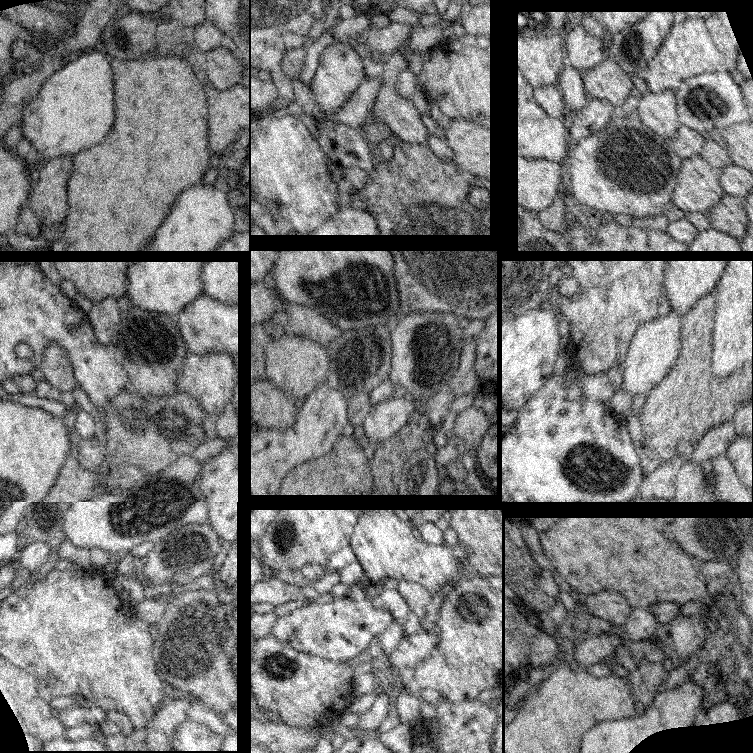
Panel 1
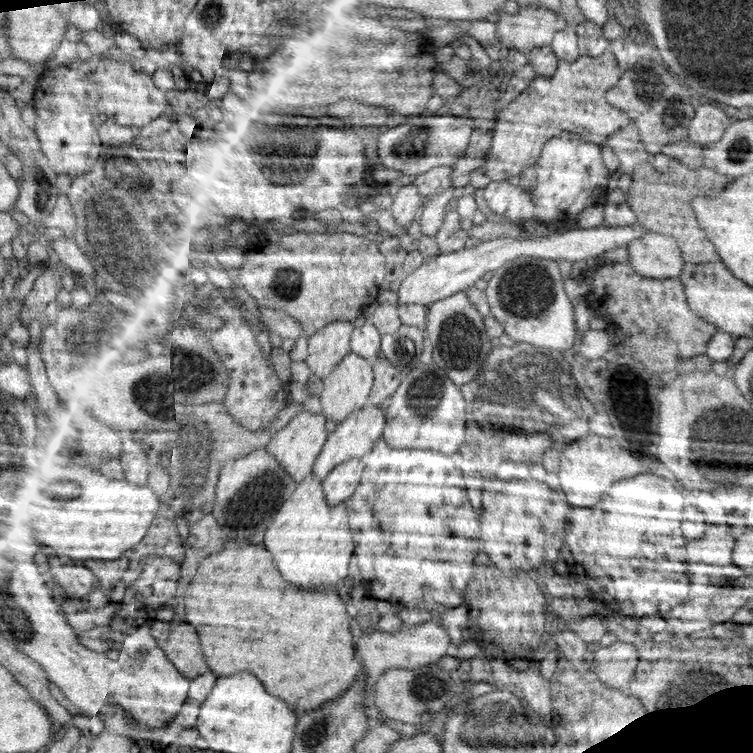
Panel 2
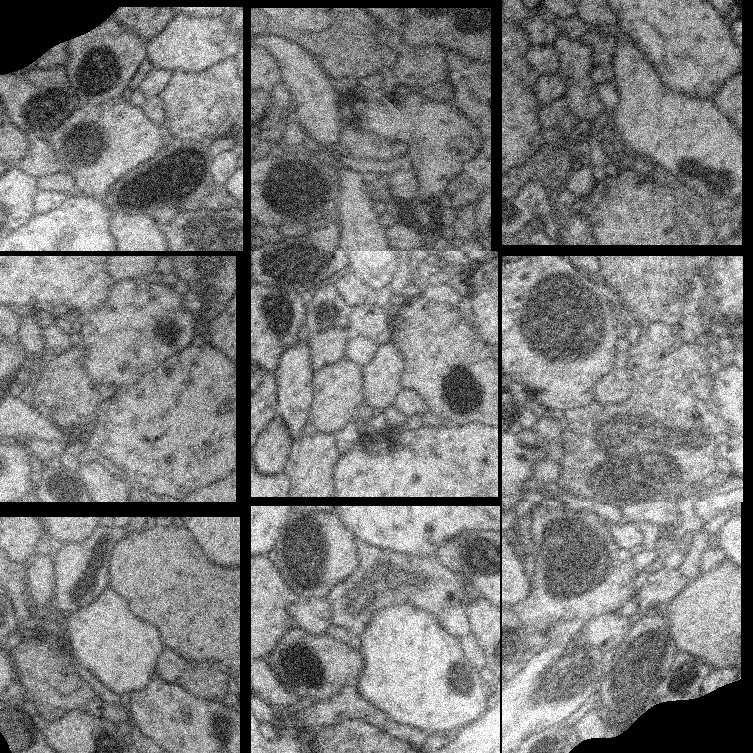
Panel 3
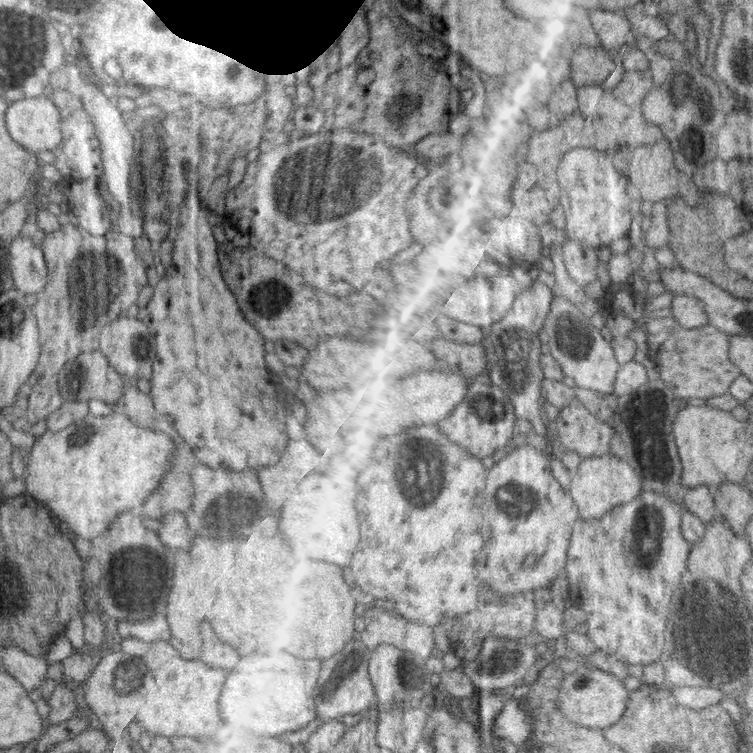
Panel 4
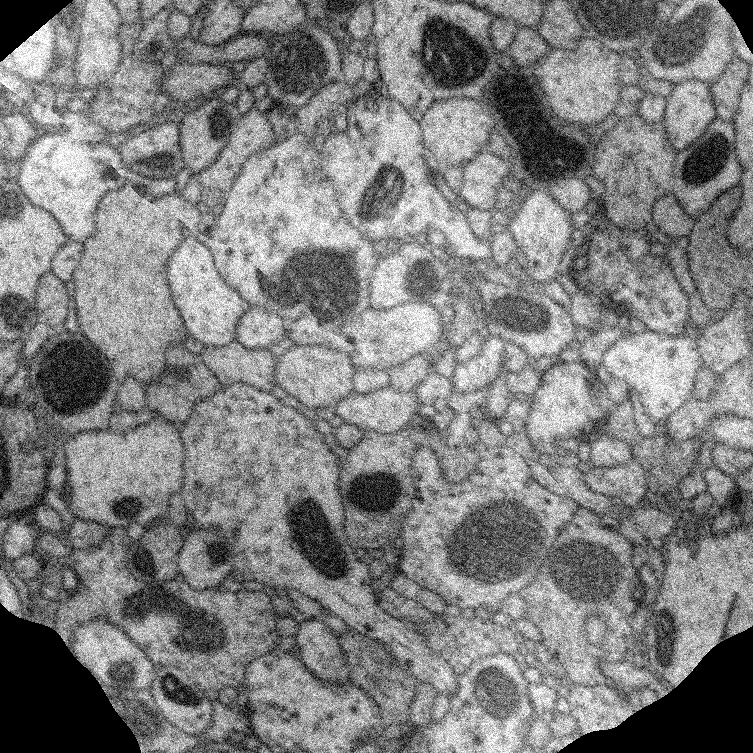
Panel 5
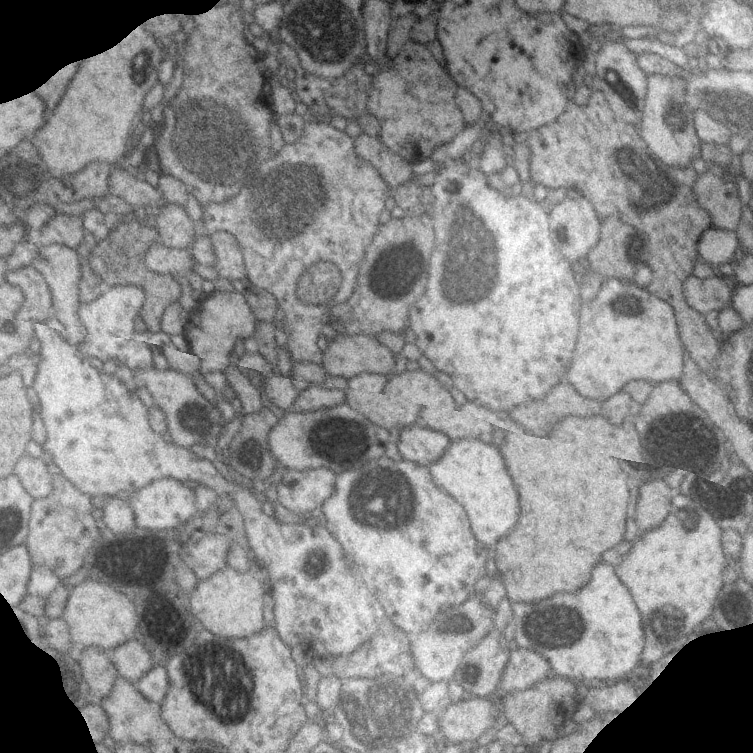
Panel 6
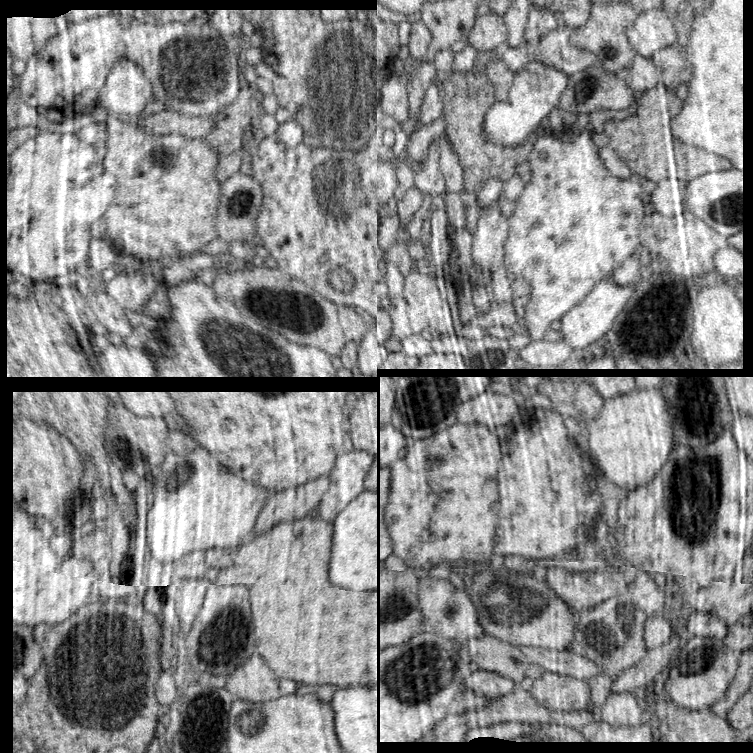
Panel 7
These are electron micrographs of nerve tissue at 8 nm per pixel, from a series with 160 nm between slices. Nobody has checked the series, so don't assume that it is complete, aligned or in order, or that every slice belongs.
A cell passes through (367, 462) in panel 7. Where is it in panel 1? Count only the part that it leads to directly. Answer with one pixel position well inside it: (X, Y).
(212, 380)

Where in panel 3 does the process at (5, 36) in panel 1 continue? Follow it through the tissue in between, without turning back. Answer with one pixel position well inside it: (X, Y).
(92, 743)

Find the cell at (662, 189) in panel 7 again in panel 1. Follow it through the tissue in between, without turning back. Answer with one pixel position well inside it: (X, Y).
(653, 351)

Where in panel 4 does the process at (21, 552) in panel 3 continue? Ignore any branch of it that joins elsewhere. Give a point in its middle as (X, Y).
(400, 729)

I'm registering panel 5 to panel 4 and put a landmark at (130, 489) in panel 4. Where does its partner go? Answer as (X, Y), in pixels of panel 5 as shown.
(115, 450)

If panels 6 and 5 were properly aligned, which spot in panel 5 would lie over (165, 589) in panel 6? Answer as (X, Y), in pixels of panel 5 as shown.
(525, 124)

